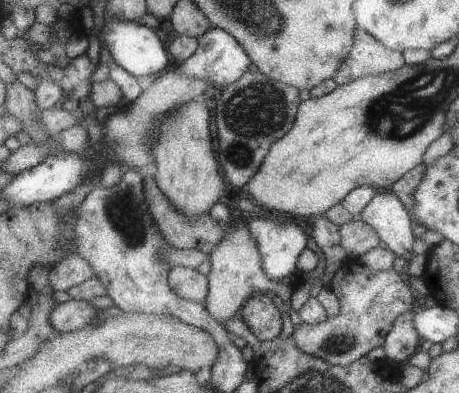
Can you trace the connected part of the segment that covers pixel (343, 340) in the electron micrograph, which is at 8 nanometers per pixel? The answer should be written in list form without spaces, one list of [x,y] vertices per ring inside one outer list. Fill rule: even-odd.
[[[351,260],[350,262],[343,264],[335,273],[329,275],[329,285],[333,292],[339,297],[341,311],[337,316],[329,318],[327,322],[319,325],[311,325],[304,323],[300,327],[295,328],[295,338],[297,338],[297,344],[313,354],[327,360],[330,364],[335,366],[351,366],[359,360],[364,358],[366,354],[369,354],[371,350],[386,344],[389,334],[396,327],[396,322],[405,315],[405,312],[413,311],[415,302],[415,294],[413,294],[413,287],[409,282],[408,277],[404,271],[397,272],[397,270],[389,271],[376,271],[362,265],[357,260]]]

